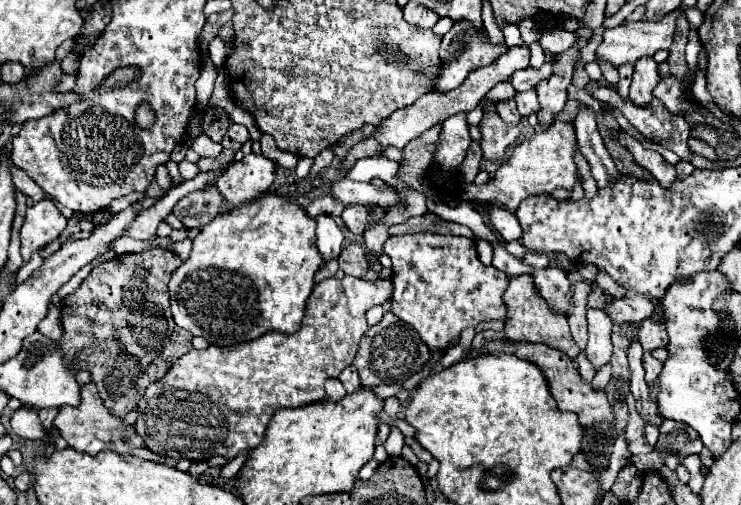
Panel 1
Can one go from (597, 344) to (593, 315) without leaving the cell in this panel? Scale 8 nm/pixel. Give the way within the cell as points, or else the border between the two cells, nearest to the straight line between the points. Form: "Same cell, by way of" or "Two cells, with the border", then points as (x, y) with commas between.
Same cell, by way of (601, 330)

